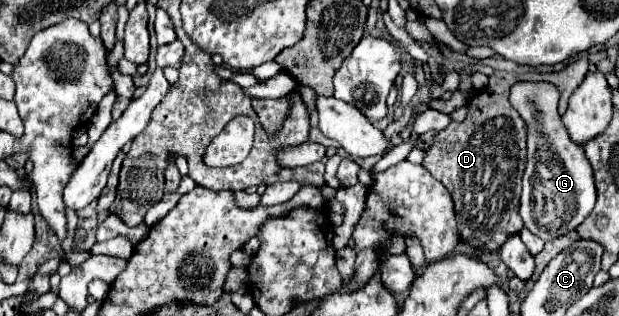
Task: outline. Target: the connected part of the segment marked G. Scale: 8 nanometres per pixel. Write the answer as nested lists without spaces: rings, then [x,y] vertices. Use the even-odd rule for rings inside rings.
[[[516,83],[510,89],[510,103],[520,113],[520,117],[528,125],[528,163],[524,173],[524,189],[520,197],[520,217],[524,221],[524,227],[546,241],[546,233],[552,237],[560,237],[572,229],[576,229],[588,213],[594,209],[596,203],[596,187],[594,187],[594,173],[590,167],[590,161],[584,155],[584,149],[570,141],[560,115],[556,111],[558,107],[558,89],[552,83]]]

